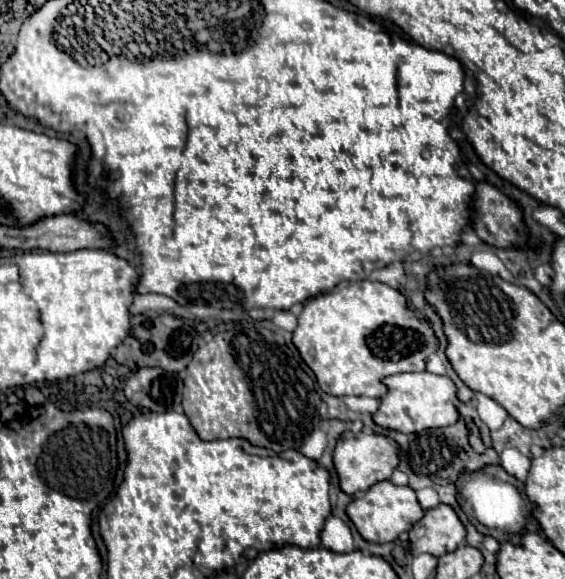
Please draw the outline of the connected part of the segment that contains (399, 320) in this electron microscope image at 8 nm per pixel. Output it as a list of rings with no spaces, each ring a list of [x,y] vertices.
[[[369,280],[307,300],[299,314],[299,326],[293,332],[293,344],[315,372],[323,392],[373,398],[387,394],[387,386],[381,382],[385,376],[425,370],[427,358],[439,348],[431,324],[409,310],[399,290]]]

